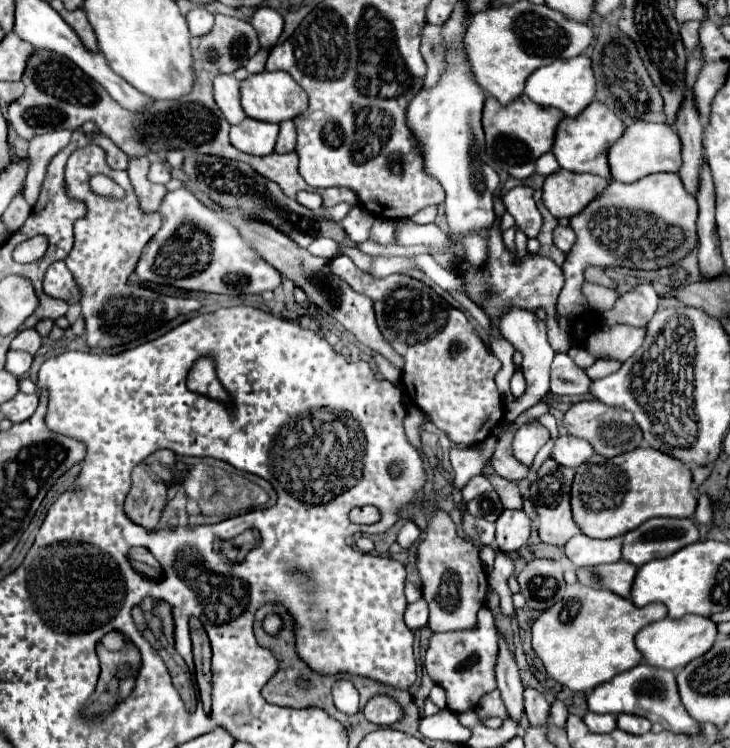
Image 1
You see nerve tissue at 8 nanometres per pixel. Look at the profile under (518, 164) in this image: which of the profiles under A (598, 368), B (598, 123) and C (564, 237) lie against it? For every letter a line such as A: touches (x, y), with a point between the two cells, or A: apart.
A: apart
B: touches (555, 133)
C: apart

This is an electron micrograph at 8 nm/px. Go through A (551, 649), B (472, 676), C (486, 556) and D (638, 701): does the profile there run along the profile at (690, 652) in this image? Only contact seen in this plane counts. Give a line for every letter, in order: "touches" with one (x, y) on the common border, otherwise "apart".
A: touches (639, 631)
B: apart
C: apart
D: touches (660, 667)

